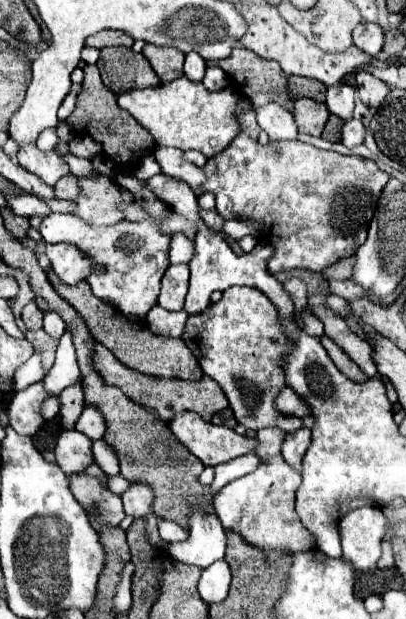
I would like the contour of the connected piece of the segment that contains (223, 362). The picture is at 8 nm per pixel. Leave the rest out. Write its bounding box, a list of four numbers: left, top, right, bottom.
[183,287,301,431]

